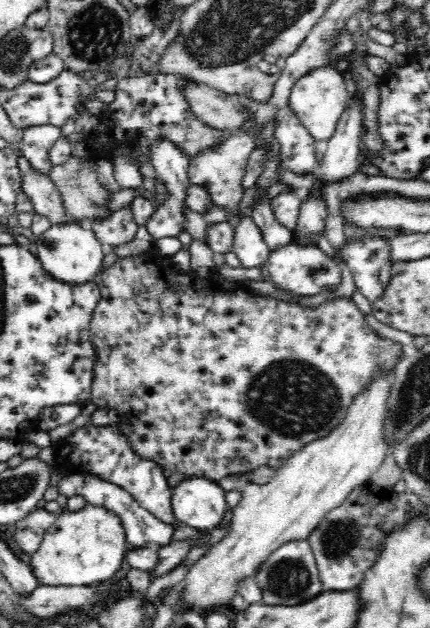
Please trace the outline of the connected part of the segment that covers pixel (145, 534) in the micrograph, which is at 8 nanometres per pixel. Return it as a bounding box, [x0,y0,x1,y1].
[48,470,174,549]

